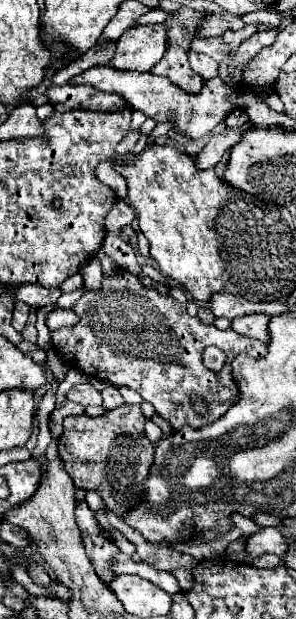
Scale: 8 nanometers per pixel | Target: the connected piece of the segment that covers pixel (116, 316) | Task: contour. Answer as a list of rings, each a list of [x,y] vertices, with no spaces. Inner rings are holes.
[[[116,271],[110,277],[104,277],[100,291],[84,293],[82,299],[76,303],[76,313],[80,315],[80,323],[72,329],[58,329],[50,333],[52,347],[72,365],[82,369],[86,375],[98,377],[108,381],[116,387],[130,387],[136,389],[144,401],[156,407],[156,413],[164,417],[174,431],[182,429],[184,425],[192,429],[200,429],[218,421],[232,405],[238,401],[238,385],[232,379],[232,361],[240,353],[248,353],[254,359],[262,359],[266,355],[266,345],[260,341],[252,341],[234,333],[232,329],[220,331],[214,325],[200,323],[198,317],[190,317],[186,313],[186,305],[174,301],[172,297],[162,297],[156,289],[146,289],[138,277],[130,275],[128,271]],[[208,345],[216,345],[226,353],[226,365],[222,371],[214,373],[204,367],[202,351]],[[192,397],[200,397],[208,401],[210,413],[206,417],[198,417],[192,409]]]

